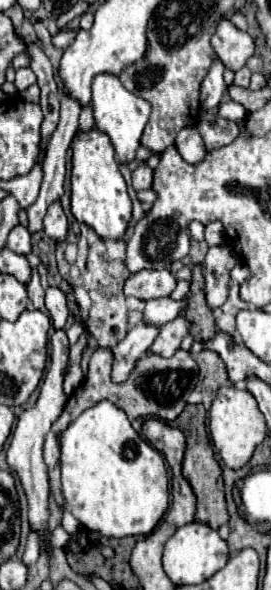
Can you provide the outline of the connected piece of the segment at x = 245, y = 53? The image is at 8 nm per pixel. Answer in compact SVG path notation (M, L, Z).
M229 20L219 22L219 26L211 38L211 44L213 44L219 60L223 62L223 66L233 72L243 68L255 50L253 38L247 32L237 30Z

